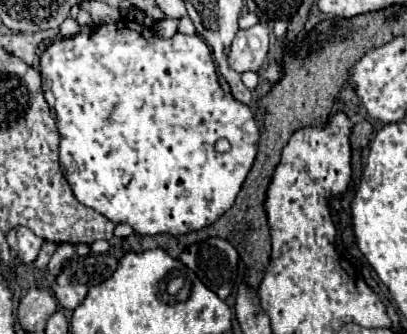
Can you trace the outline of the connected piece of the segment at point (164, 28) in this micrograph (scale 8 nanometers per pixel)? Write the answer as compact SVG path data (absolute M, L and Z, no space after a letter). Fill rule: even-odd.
M165 19L156 26L156 33L162 38L172 38L178 31L179 20L176 19Z

